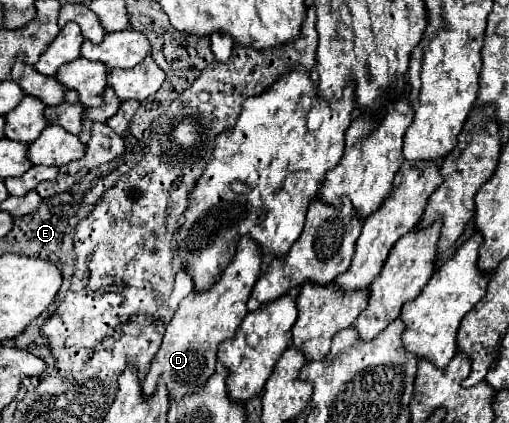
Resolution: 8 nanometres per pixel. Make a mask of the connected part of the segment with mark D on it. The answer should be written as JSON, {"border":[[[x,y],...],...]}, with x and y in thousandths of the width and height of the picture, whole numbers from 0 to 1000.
{"border":[[[473,563],[458,619],[446,629],[422,676],[415,676],[415,686],[399,695],[375,690],[363,709],[356,709],[352,733],[328,766],[316,823],[297,851],[297,875],[281,898],[281,941],[297,941],[305,931],[312,898],[324,903],[332,941],[344,946],[360,941],[363,931],[379,931],[387,927],[387,917],[403,913],[411,889],[422,879],[426,818],[438,804],[458,799],[470,766],[485,747],[485,709],[509,657],[513,634],[513,605],[501,582],[505,577],[493,572],[493,563]]]}

